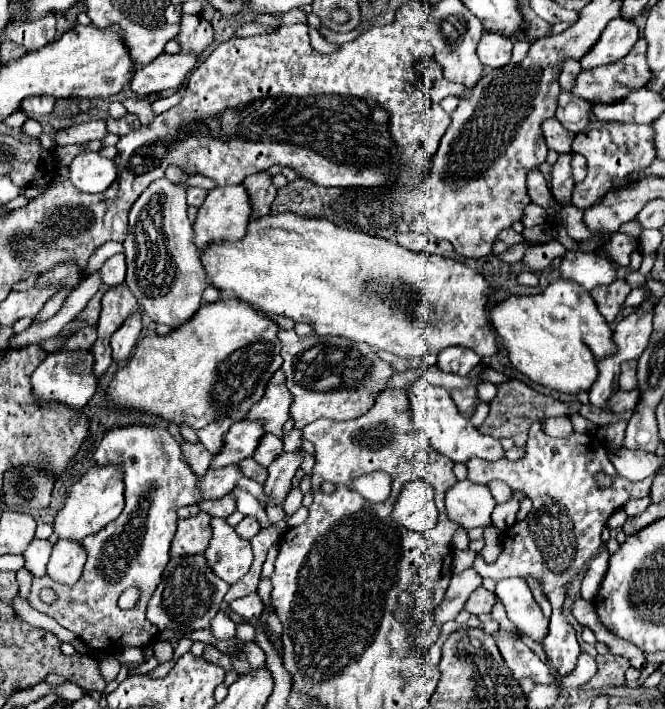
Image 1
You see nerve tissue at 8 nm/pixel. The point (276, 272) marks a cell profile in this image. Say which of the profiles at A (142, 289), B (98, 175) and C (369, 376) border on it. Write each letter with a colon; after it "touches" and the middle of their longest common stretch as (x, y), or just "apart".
A: touches (203, 268)
B: apart
C: touches (347, 338)

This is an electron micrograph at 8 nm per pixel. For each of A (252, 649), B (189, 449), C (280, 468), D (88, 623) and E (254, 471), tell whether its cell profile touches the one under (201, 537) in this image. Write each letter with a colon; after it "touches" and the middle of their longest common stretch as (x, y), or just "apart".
A: apart
B: apart
C: apart
D: touches (173, 538)
E: apart

